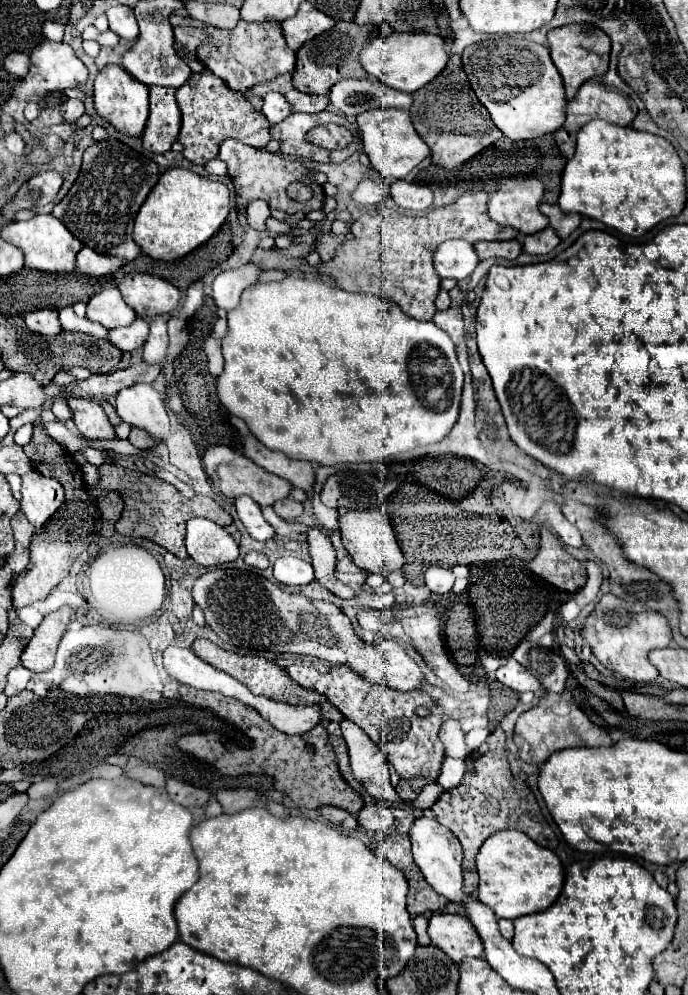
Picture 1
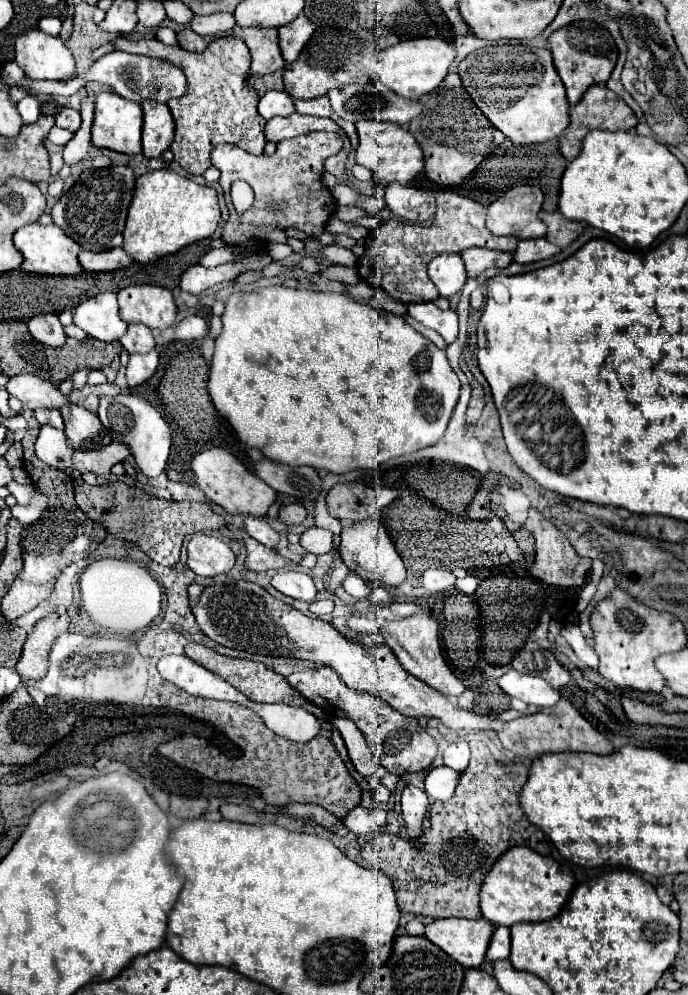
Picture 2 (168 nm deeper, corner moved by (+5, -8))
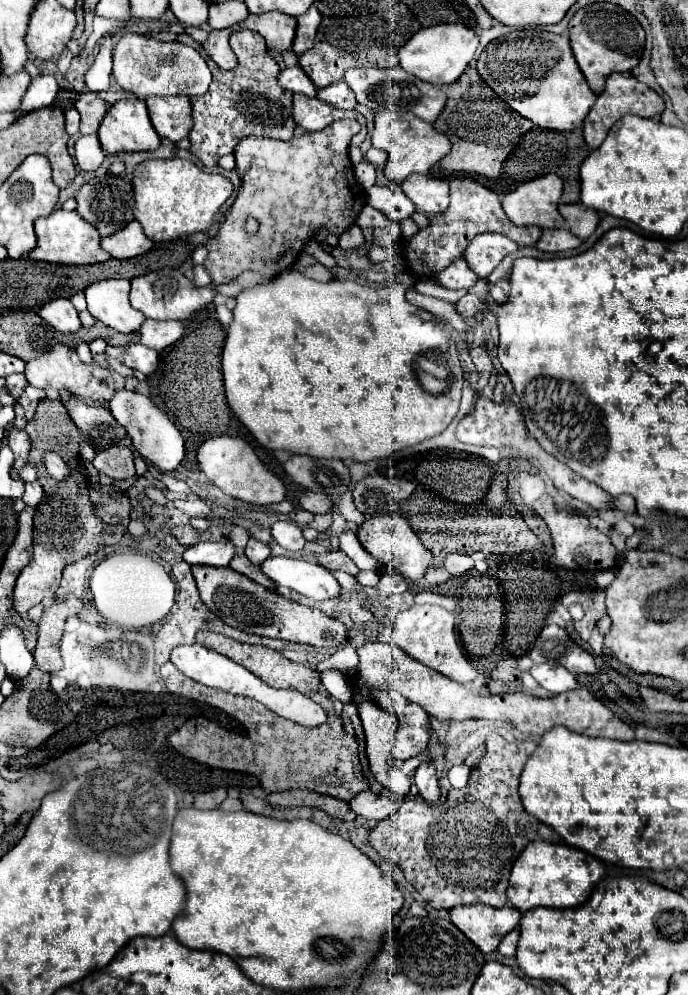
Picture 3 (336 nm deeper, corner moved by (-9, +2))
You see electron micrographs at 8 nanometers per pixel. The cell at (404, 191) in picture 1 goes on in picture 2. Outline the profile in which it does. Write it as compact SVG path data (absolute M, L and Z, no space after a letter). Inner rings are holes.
M390 184L386 188L386 204L396 218L406 222L424 222L436 212L434 192L402 184Z

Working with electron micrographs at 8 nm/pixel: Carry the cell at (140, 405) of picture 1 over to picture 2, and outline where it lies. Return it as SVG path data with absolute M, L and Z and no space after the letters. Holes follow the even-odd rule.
M118 394L118 396L106 396L100 400L100 410L98 418L102 420L104 428L110 432L112 440L124 442L130 450L132 456L138 464L138 468L146 476L158 476L168 460L170 454L170 444L172 444L172 432L162 414L144 398L136 394Z

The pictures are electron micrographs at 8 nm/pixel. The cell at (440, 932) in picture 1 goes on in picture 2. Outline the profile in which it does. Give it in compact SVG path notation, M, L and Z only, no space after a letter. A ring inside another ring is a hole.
M446 918L434 920L432 924L426 926L426 938L464 968L482 966L492 932L494 926L484 918L480 920Z

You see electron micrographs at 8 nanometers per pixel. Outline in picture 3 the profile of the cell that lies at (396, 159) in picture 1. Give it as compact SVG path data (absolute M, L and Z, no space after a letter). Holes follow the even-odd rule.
M392 110L376 112L372 146L380 148L388 154L388 162L386 162L383 172L391 182L396 184L402 184L410 174L426 174L452 148L448 138L444 138L444 134L436 132L432 128L432 124L416 118L414 114L396 114Z

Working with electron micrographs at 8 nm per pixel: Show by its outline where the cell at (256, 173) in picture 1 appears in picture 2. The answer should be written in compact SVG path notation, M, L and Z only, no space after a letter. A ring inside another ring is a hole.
M312 132L298 138L290 138L280 142L272 156L254 156L234 144L220 144L212 150L212 164L222 172L220 186L224 188L226 204L230 210L230 218L222 230L222 238L230 246L252 246L260 244L256 226L266 224L274 228L298 228L306 234L320 234L324 224L334 214L336 202L330 196L328 188L322 184L324 160L342 150L342 138L334 132ZM236 180L244 180L254 190L254 206L244 214L238 214L230 200L230 186Z

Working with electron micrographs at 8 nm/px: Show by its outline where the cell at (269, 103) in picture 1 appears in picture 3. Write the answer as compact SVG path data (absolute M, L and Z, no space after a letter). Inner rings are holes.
M290 66L284 68L278 76L278 82L284 90L290 90L294 94L306 94L306 96L316 96L318 88L314 86L314 82L306 76L304 70L300 70L300 66Z

